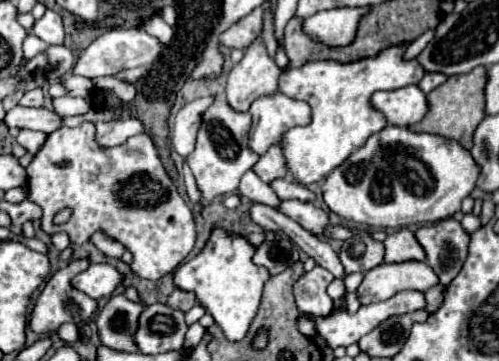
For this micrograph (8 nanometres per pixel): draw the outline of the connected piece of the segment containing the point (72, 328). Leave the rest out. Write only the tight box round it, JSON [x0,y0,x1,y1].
[57,323,88,345]

